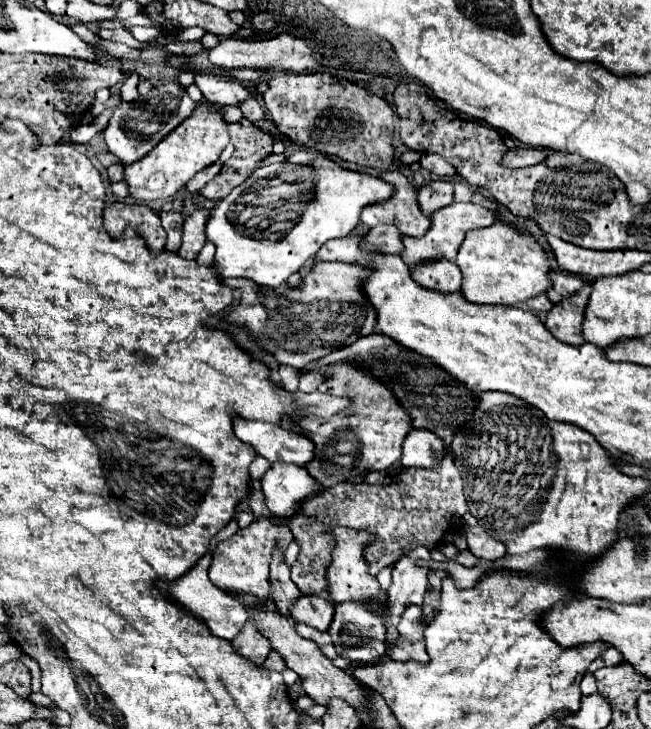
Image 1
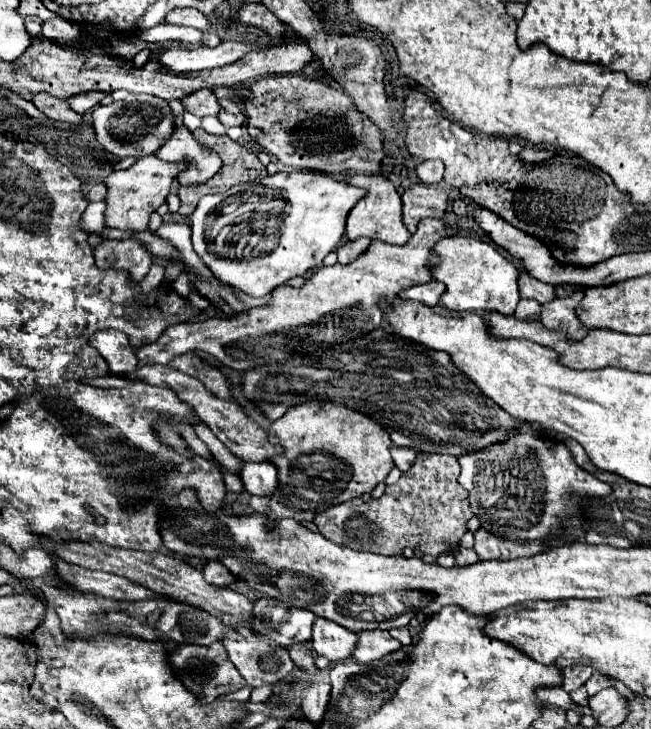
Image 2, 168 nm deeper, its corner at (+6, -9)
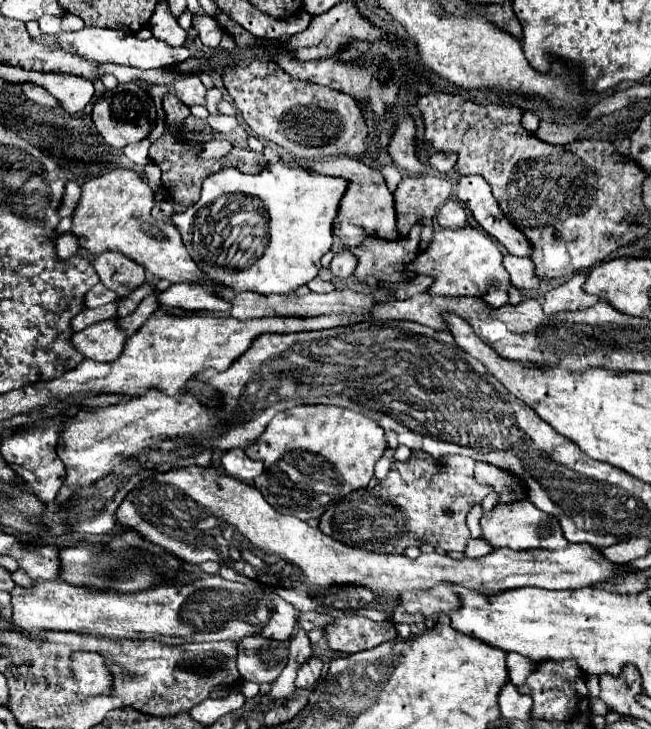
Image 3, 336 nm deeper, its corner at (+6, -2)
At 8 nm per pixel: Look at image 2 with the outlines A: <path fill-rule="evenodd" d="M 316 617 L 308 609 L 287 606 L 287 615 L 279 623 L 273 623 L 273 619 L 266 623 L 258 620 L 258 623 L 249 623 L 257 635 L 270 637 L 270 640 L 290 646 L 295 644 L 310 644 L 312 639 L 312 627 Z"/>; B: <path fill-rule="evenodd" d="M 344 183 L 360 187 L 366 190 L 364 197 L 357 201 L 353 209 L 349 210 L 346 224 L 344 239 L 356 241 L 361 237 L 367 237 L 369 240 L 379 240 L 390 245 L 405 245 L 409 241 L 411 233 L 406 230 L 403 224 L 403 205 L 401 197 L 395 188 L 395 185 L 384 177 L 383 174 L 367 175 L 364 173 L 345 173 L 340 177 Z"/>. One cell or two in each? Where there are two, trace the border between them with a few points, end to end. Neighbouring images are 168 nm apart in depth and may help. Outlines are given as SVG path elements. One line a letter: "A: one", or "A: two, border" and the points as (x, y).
A: one
B: one

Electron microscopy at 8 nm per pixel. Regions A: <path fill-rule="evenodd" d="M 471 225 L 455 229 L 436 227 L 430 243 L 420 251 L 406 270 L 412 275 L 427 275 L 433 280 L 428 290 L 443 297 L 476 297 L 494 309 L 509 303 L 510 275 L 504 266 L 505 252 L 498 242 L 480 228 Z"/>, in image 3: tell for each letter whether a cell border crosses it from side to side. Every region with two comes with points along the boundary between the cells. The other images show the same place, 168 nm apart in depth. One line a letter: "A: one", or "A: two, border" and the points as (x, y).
A: one

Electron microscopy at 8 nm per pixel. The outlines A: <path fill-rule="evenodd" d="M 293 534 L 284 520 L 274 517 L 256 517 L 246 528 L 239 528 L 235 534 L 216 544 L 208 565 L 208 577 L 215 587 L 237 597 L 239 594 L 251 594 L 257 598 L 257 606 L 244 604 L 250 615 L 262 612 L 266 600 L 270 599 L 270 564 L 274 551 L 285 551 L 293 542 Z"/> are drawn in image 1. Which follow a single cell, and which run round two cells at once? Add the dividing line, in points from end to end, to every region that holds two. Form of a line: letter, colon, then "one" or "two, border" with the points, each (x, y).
A: one

